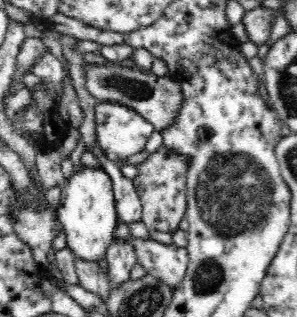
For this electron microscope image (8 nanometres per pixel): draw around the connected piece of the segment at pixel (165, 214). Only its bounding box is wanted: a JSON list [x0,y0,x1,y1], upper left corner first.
[132,143,191,234]

